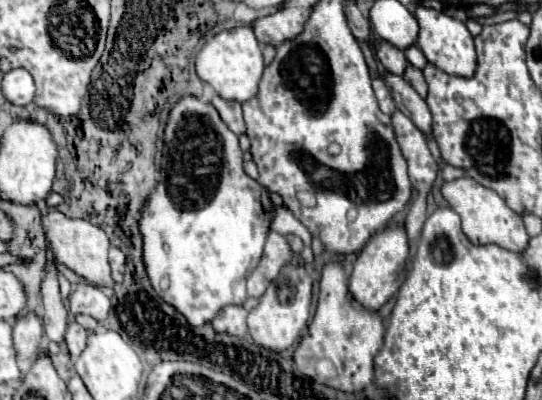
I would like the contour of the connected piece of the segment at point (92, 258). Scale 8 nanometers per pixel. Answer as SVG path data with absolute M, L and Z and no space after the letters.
M54 209L48 215L44 215L44 231L46 231L46 241L52 247L52 253L58 263L64 263L68 269L78 273L92 285L100 285L100 287L116 285L108 265L108 237L100 227L84 219L68 219Z

